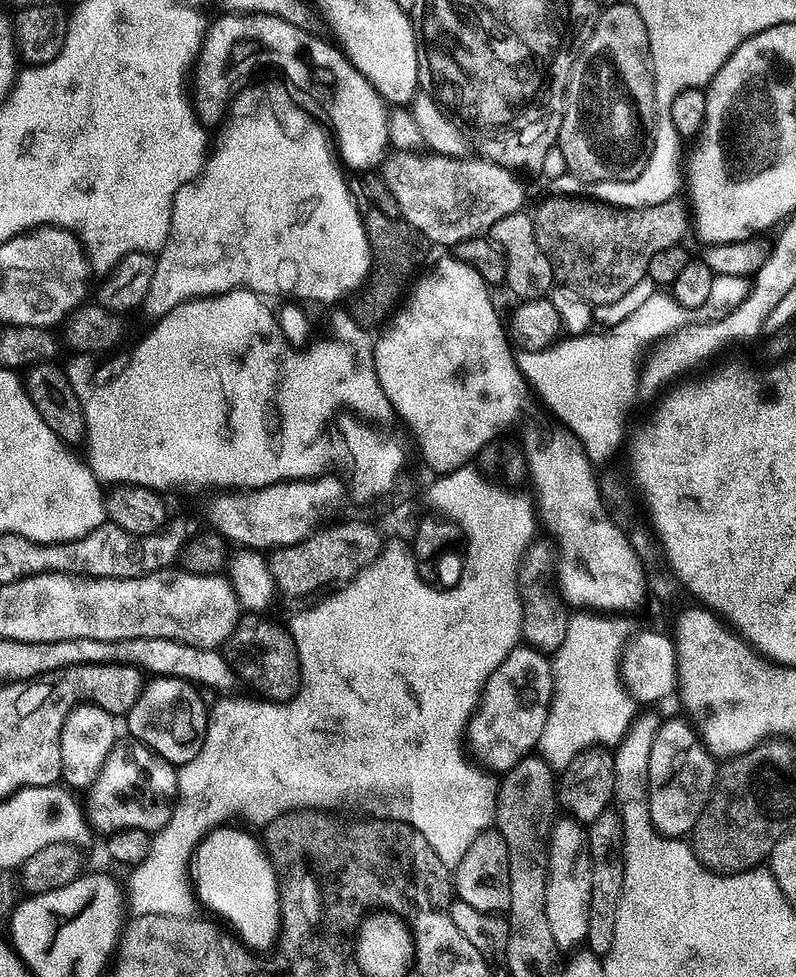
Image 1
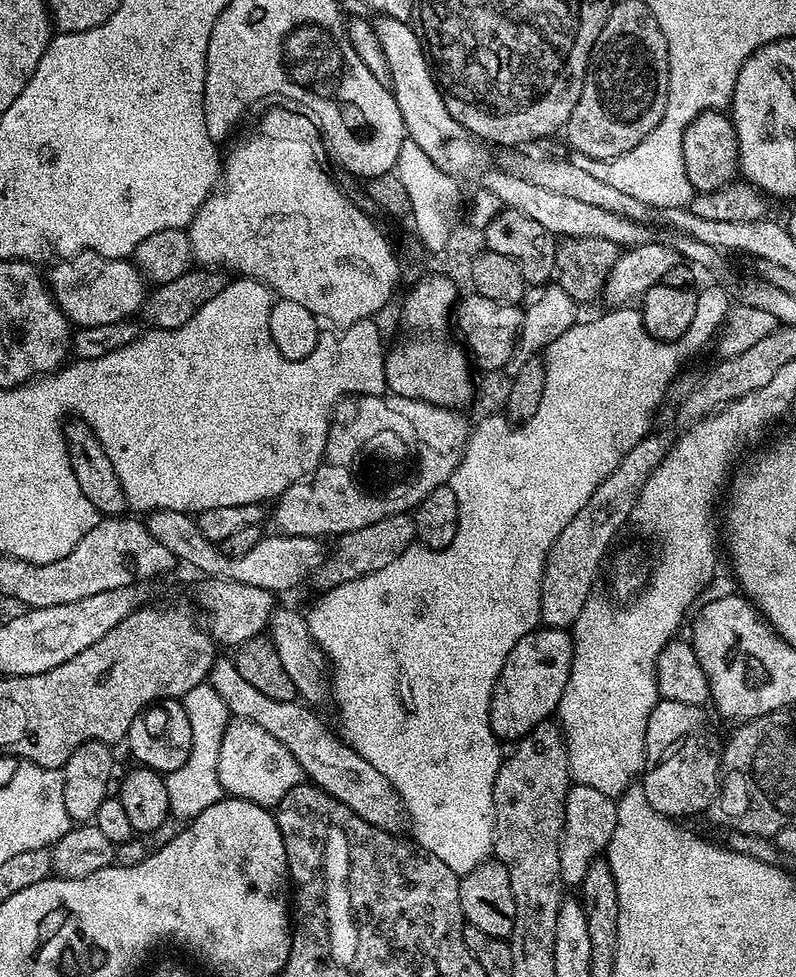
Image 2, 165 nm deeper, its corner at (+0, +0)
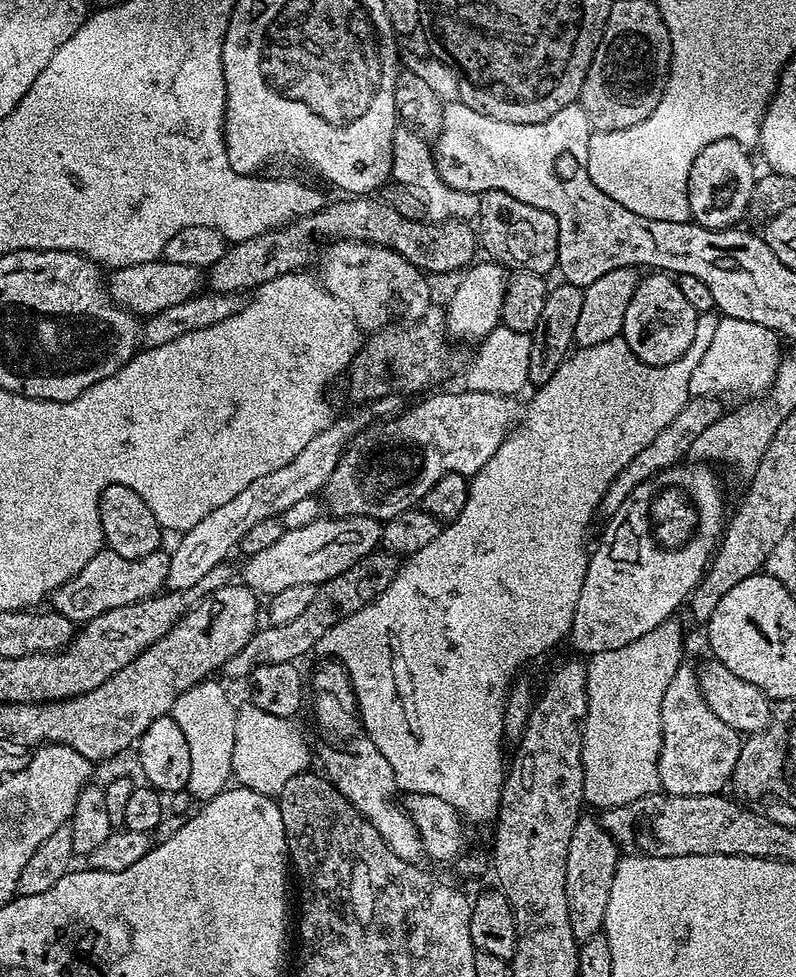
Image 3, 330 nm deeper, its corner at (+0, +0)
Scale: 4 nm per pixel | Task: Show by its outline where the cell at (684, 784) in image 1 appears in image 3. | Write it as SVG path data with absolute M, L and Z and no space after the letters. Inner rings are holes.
M682 662L676 667L674 678L670 678L670 686L666 686L666 694L662 694L660 725L662 750L658 754L658 778L663 791L672 796L715 796L729 787L732 771L738 762L742 736L726 726L726 722L722 722L722 718L718 718L718 714L706 706L706 698L702 698L702 690L698 686L696 668L688 665L688 662Z

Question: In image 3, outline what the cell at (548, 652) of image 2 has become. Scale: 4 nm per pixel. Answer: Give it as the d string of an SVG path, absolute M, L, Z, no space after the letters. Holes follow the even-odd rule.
M681 462L675 468L665 468L638 485L619 510L607 517L601 544L596 549L593 547L588 557L588 569L570 629L570 641L581 657L591 658L606 650L633 647L664 620L673 619L679 608L681 611L689 594L704 577L726 527L724 492L715 470L703 462Z

